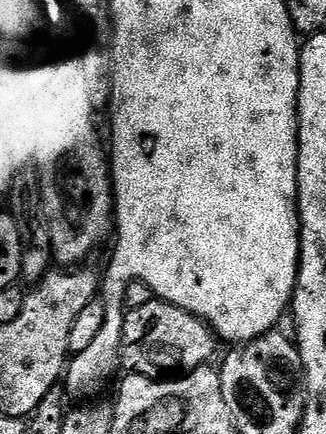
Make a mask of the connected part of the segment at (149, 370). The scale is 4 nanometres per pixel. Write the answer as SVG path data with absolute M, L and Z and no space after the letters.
M154 298L146 306L133 308L125 318L121 354L123 367L137 376L187 374L213 363L218 337L209 324L178 306Z

